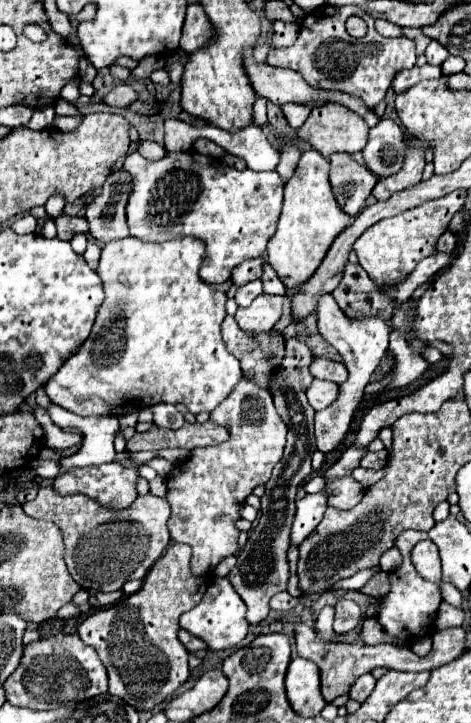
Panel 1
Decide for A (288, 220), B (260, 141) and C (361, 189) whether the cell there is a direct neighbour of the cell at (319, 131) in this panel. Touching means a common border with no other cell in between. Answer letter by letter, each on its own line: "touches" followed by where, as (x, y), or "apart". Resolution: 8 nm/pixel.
A: touches (319, 152)
B: apart
C: touches (340, 152)

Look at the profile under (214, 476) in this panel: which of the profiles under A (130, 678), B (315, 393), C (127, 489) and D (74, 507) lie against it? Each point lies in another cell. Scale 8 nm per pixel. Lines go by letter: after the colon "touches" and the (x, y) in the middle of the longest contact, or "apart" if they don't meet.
A: touches (190, 559)
B: apart
C: apart
D: touches (168, 519)

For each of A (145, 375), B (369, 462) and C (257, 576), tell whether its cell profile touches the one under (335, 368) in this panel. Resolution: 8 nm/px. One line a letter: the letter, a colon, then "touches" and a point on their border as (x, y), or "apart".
A: apart
B: apart
C: touches (310, 370)

